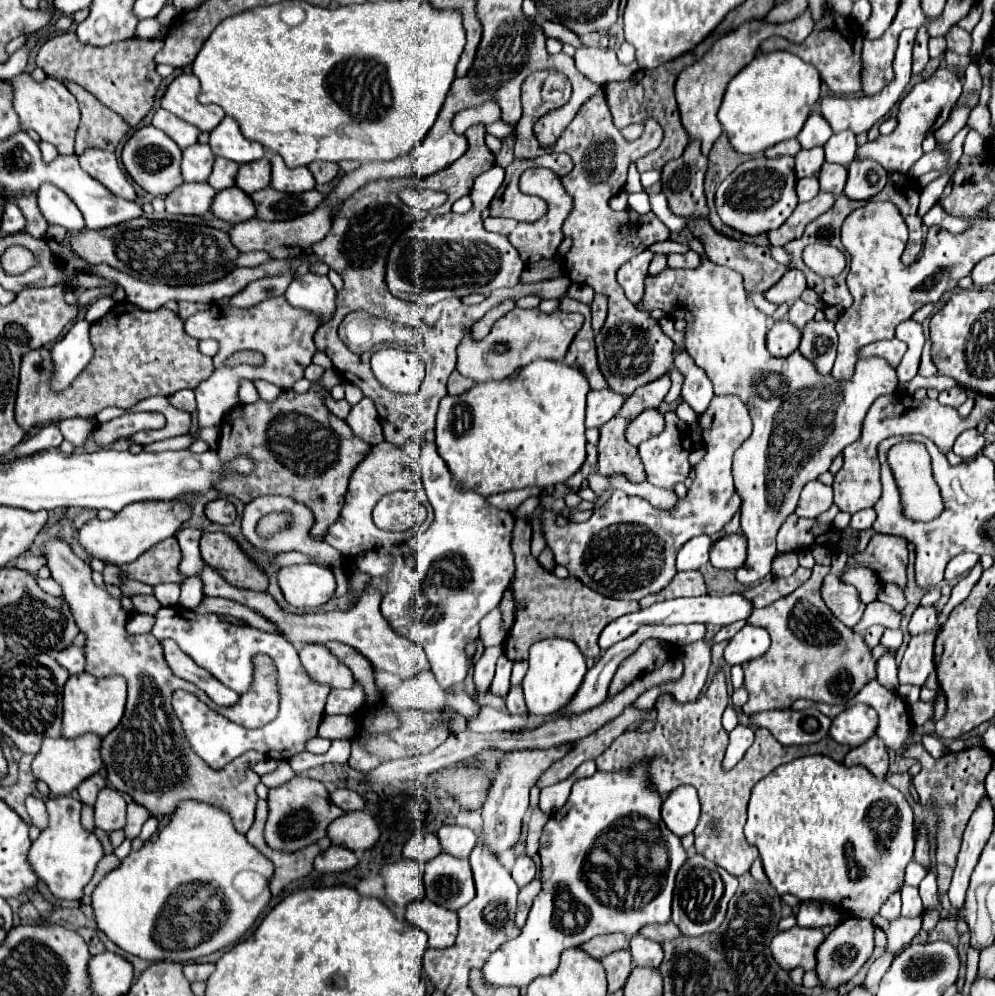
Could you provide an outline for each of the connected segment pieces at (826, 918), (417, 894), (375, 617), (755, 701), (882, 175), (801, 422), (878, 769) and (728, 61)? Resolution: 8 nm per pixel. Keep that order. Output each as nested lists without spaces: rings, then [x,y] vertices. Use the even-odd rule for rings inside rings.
[[[800,903],[800,909],[796,913],[798,927],[824,927],[824,925],[834,927],[844,919],[846,919],[844,913],[828,903]]]
[[[408,857],[384,865],[380,869],[386,887],[386,901],[398,907],[406,907],[412,901],[424,897],[424,867]]]
[[[204,567],[204,573],[200,575],[200,579],[204,581],[204,593],[210,597],[224,597],[224,599],[232,599],[238,601],[250,609],[254,609],[256,613],[262,613],[262,617],[266,617],[270,623],[276,625],[276,629],[290,641],[290,643],[318,643],[324,645],[326,641],[342,641],[354,649],[358,649],[362,655],[366,655],[372,665],[386,669],[390,673],[398,673],[402,679],[408,679],[420,671],[430,669],[428,659],[424,655],[424,651],[412,643],[408,637],[402,637],[398,633],[394,633],[394,629],[390,629],[390,623],[384,621],[382,613],[380,613],[380,595],[374,589],[368,589],[360,601],[348,609],[348,611],[340,611],[334,615],[326,615],[326,613],[304,613],[304,615],[294,615],[294,613],[286,613],[282,611],[276,601],[268,595],[268,593],[256,593],[256,591],[248,591],[248,589],[238,589],[234,585],[228,585],[216,571],[212,571],[210,567]]]
[[[815,564],[812,577],[794,593],[762,609],[752,609],[748,623],[768,629],[772,643],[762,657],[742,665],[744,689],[748,691],[748,701],[742,707],[746,715],[770,709],[790,709],[796,699],[822,701],[828,705],[846,703],[876,677],[876,661],[862,635],[840,623],[820,599],[818,589],[828,571],[830,567]]]
[[[852,161],[848,165],[846,197],[854,201],[868,201],[886,185],[888,173],[874,161]]]
[[[702,255],[702,265],[696,269],[670,269],[666,267],[658,275],[646,275],[644,297],[636,305],[638,309],[660,309],[662,293],[670,293],[668,313],[672,319],[684,319],[684,345],[692,355],[698,367],[706,371],[714,385],[716,395],[736,395],[748,407],[754,429],[750,437],[736,449],[734,453],[734,485],[742,499],[740,505],[740,525],[742,533],[748,537],[748,559],[736,571],[736,579],[742,585],[752,585],[770,575],[772,559],[776,555],[776,533],[782,527],[782,521],[790,513],[794,513],[798,495],[802,487],[816,479],[820,473],[828,471],[834,457],[842,453],[842,449],[862,435],[862,423],[870,409],[870,405],[880,395],[896,393],[898,379],[896,371],[880,357],[862,359],[856,363],[856,373],[850,381],[840,383],[832,375],[818,375],[814,365],[806,361],[800,351],[792,353],[786,359],[776,359],[768,353],[764,337],[768,332],[767,316],[760,313],[746,297],[742,287],[742,275],[710,263],[706,255]]]
[[[874,735],[866,743],[850,749],[850,753],[844,759],[844,765],[848,765],[848,767],[850,765],[862,765],[872,775],[876,775],[878,779],[884,779],[884,775],[888,773],[888,751],[886,751],[886,745],[882,743],[882,739],[878,739]]]
[[[808,11],[802,17],[794,19],[794,21],[780,23],[780,25],[768,25],[764,21],[744,23],[738,29],[722,35],[702,59],[698,59],[694,65],[686,67],[678,75],[678,81],[676,81],[676,99],[678,99],[680,119],[682,119],[682,125],[684,125],[686,133],[688,133],[688,137],[690,139],[698,139],[702,143],[702,155],[708,155],[710,153],[714,141],[722,133],[722,125],[720,125],[716,113],[720,109],[720,103],[722,103],[722,97],[724,97],[724,91],[726,91],[728,81],[742,67],[746,67],[754,59],[754,55],[758,51],[758,45],[764,39],[774,37],[774,35],[782,35],[782,37],[786,37],[792,43],[802,43],[810,35],[812,27],[814,27],[814,23],[812,23]]]

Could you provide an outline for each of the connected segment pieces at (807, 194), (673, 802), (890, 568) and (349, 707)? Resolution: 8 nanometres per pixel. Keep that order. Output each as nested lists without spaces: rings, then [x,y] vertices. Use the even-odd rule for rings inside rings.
[[[806,177],[806,179],[798,179],[796,183],[796,193],[798,193],[798,199],[800,201],[810,201],[818,195],[820,191],[820,185],[818,185],[818,177]]]
[[[692,785],[676,787],[662,803],[662,819],[666,827],[678,837],[692,833],[698,823],[698,817],[700,801]]]
[[[876,533],[866,551],[858,553],[854,559],[848,559],[846,565],[854,567],[870,567],[876,571],[882,583],[898,583],[904,587],[906,583],[906,561],[908,561],[908,541],[904,537]]]
[[[356,681],[352,689],[332,689],[324,707],[326,715],[356,715],[364,707],[364,687]]]

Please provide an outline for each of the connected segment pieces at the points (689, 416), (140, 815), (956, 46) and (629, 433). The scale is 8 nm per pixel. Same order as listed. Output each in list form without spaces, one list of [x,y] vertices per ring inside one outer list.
[[[685,401],[678,405],[675,413],[678,418],[684,421],[688,426],[692,425],[695,421],[695,412]]]
[[[130,801],[130,803],[128,803],[128,813],[126,813],[126,825],[124,825],[124,835],[126,835],[126,839],[138,837],[138,835],[140,835],[140,829],[142,829],[142,823],[144,823],[148,817],[150,817],[150,813],[148,813],[142,805]]]
[[[954,25],[950,29],[950,35],[946,35],[946,41],[948,41],[950,51],[956,51],[958,55],[968,55],[970,53],[972,37],[970,37],[970,33],[962,31],[958,25]]]
[[[646,409],[644,413],[640,413],[632,423],[630,427],[626,429],[626,439],[638,447],[642,441],[662,433],[664,429],[664,415],[658,411],[658,409]]]

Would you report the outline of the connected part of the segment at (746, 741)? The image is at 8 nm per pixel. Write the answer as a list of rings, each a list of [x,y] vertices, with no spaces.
[[[740,725],[730,733],[730,743],[728,743],[728,749],[726,749],[726,757],[722,761],[724,771],[730,771],[744,757],[744,753],[752,745],[752,741],[754,741],[754,731],[750,727]]]

